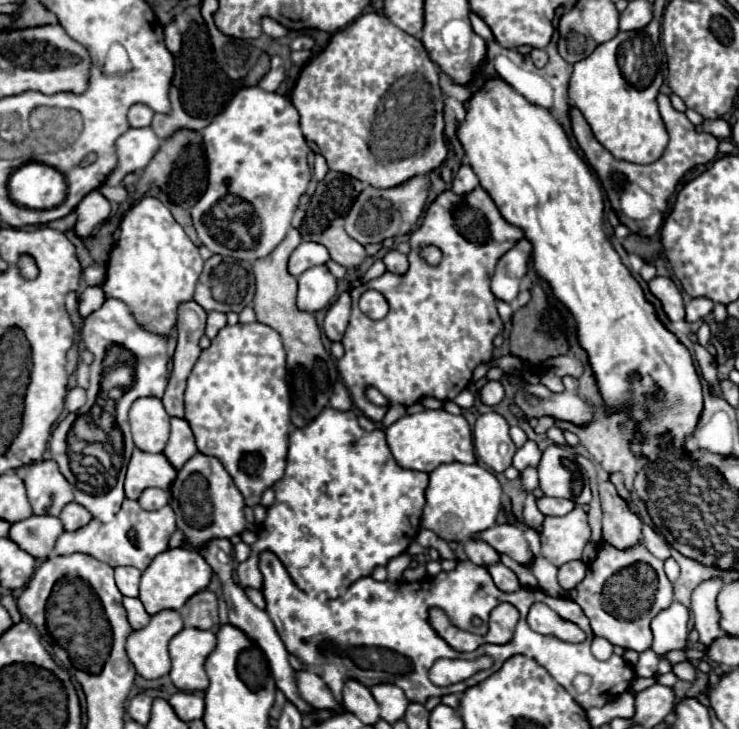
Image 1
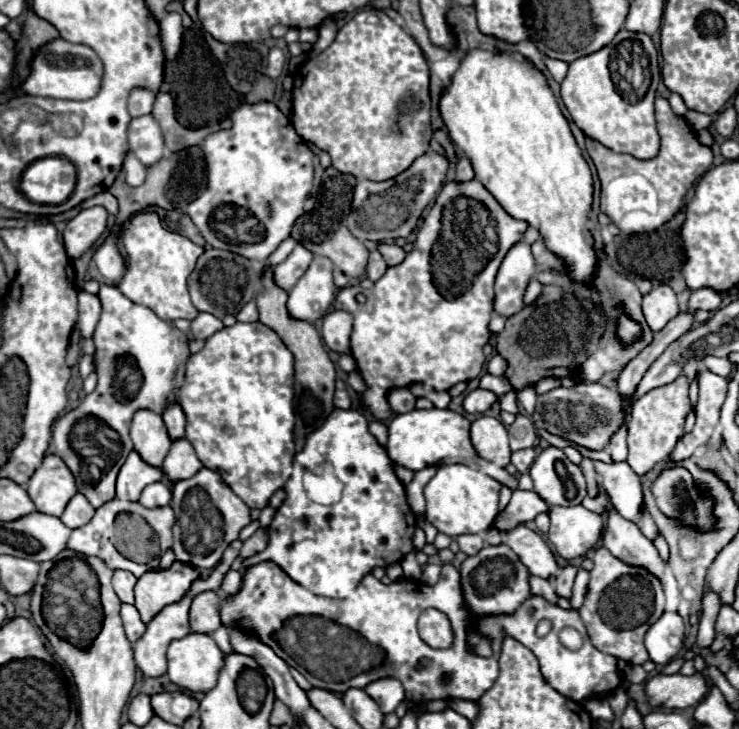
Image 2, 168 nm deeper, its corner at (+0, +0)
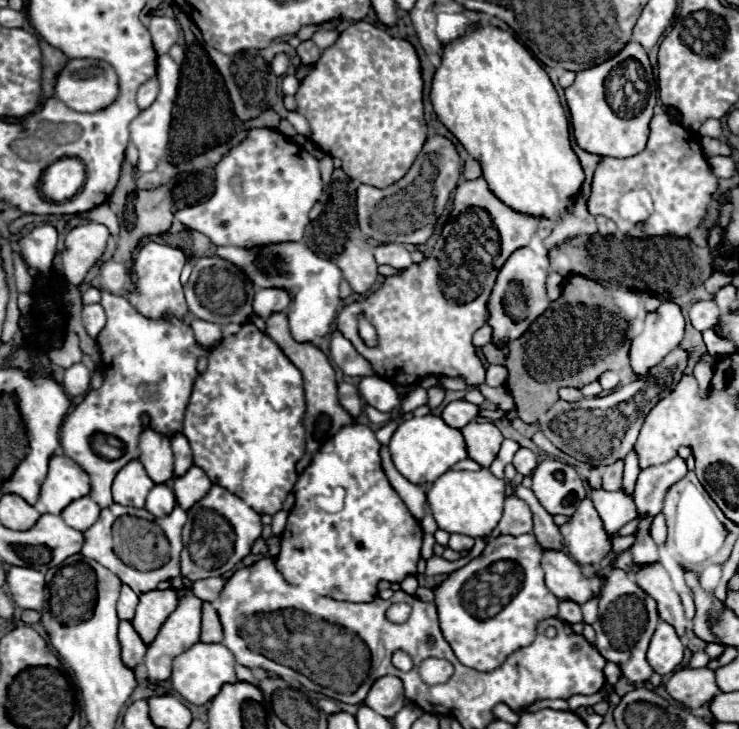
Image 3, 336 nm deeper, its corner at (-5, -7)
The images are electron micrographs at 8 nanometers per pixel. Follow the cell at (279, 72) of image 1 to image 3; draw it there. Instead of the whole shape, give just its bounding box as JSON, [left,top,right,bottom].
[272,54,290,76]

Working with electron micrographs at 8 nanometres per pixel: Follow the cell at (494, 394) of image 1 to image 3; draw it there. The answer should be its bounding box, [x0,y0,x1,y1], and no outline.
[442,400,480,428]

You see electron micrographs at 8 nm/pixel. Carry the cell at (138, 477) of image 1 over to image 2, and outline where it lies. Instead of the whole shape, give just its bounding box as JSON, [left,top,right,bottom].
[117,451,163,501]

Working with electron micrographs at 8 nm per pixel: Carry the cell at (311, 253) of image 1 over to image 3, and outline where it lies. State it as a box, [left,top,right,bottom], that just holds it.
[254,288,290,318]

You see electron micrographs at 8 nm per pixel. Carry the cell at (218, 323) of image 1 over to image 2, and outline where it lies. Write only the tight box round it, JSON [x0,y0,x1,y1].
[191,313,223,339]

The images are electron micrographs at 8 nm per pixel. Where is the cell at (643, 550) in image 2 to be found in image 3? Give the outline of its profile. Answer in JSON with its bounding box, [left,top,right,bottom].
[630,562,688,636]

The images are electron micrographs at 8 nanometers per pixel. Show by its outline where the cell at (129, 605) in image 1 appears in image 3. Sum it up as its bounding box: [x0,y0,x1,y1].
[118,620,146,668]

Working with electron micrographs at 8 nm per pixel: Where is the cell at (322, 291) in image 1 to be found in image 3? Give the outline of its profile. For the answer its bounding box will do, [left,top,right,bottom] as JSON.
[216,242,342,342]

